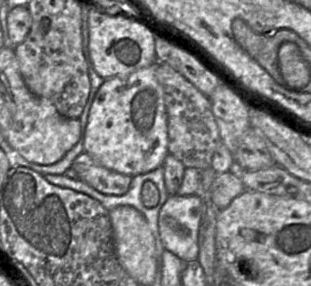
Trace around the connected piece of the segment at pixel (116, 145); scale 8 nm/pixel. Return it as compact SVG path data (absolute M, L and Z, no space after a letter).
M156 63L127 76L105 79L90 107L83 149L114 172L136 176L161 167L168 154L167 113L155 77Z

